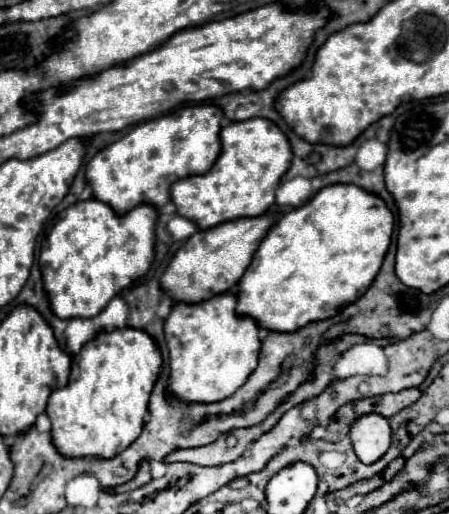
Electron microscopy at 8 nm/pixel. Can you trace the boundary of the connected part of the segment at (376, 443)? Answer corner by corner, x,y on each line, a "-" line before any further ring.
376,413
364,415
354,421
350,439
356,457
362,463
370,465
378,461
390,447
390,423
386,417
380,417

